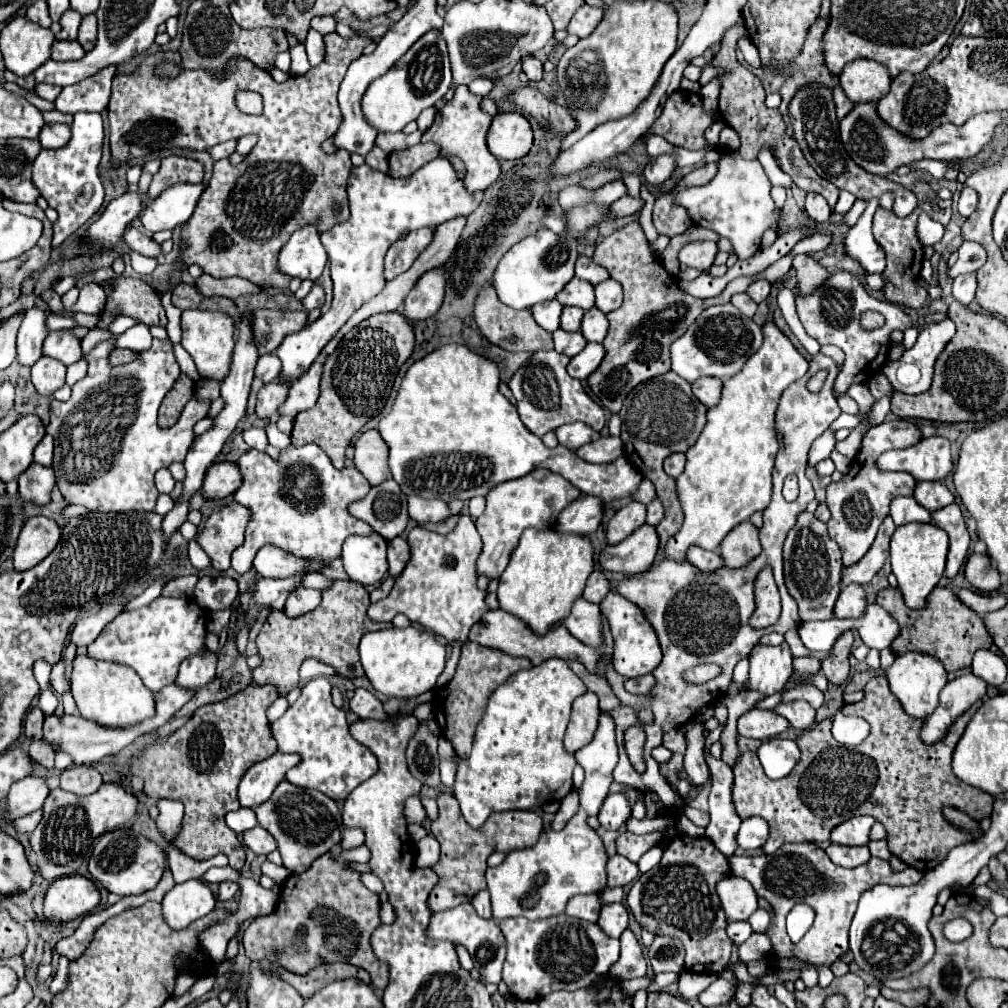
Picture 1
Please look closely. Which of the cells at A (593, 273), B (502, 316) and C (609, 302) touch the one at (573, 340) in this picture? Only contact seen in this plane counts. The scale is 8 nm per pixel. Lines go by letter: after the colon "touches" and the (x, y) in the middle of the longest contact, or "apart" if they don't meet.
A: apart
B: touches (552, 341)
C: apart

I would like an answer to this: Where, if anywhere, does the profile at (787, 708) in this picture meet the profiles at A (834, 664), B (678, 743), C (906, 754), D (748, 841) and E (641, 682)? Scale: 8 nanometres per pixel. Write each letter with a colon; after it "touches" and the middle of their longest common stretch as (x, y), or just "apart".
A: apart
B: apart
C: touches (810, 727)
D: apart
E: apart

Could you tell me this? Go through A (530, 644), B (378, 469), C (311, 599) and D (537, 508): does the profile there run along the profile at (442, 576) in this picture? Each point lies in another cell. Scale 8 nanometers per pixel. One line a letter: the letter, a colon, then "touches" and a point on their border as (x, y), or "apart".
A: touches (475, 623)
B: apart
C: apart
D: touches (482, 545)

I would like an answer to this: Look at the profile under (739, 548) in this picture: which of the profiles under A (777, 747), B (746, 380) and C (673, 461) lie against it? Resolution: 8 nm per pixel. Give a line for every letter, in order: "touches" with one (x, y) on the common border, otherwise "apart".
A: apart
B: touches (730, 531)
C: apart

